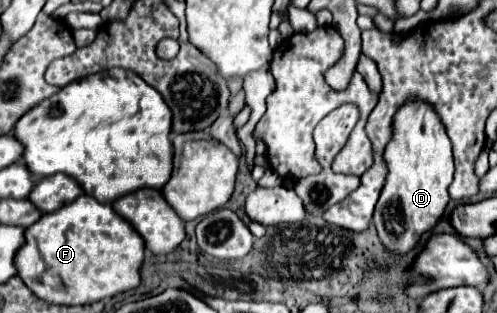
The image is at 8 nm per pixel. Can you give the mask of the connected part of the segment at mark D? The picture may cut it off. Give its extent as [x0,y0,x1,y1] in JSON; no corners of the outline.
[372,98,454,254]

